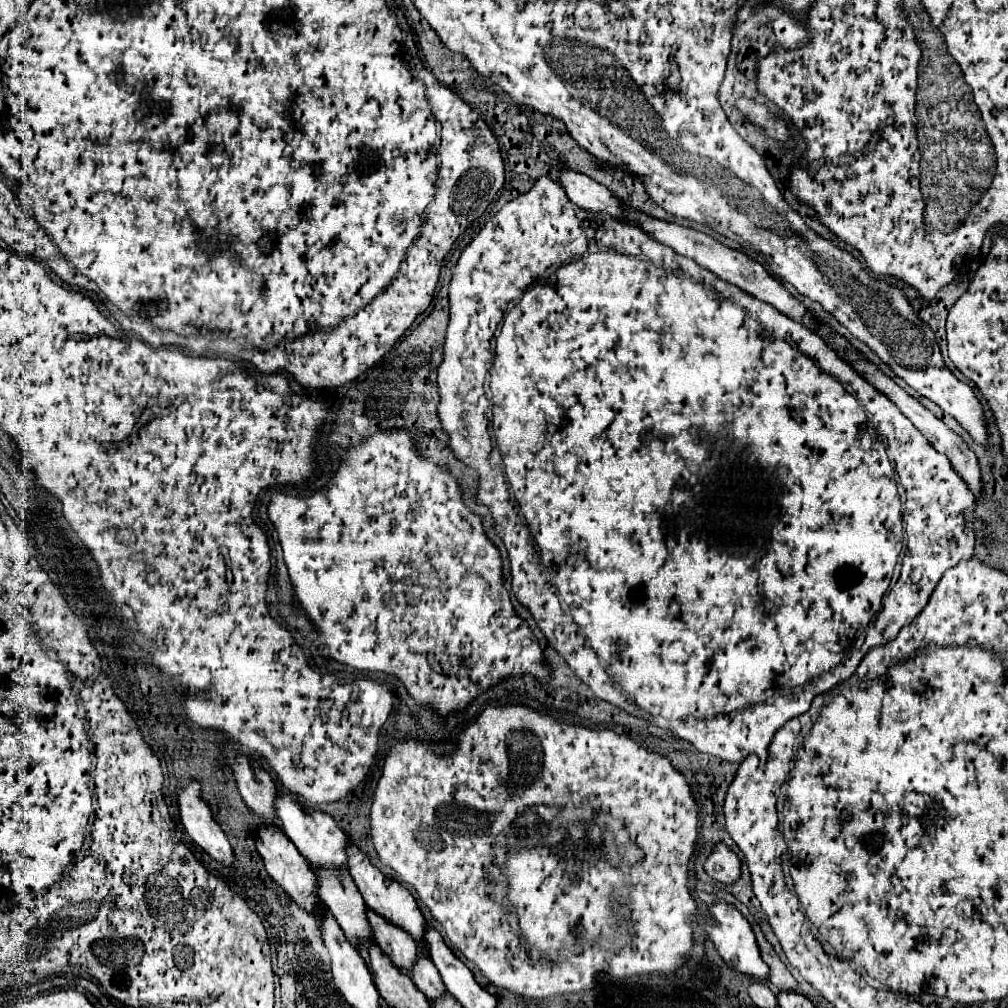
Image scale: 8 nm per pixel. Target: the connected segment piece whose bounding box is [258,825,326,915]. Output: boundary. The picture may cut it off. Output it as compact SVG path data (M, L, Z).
M260 825L258 829L258 853L264 859L266 871L270 873L270 877L290 895L292 901L296 901L308 915L312 915L316 911L316 907L326 907L318 895L318 877L314 875L312 867L308 865L308 861L298 853L298 849L294 847L294 843L290 843L290 839L286 839L286 835L278 829L278 827L266 827Z

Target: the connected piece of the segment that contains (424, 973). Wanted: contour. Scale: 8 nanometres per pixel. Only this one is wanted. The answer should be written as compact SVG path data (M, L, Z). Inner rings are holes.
M424 957L418 959L418 963L414 965L412 981L430 1001L440 999L446 993L446 985L442 985L442 977L438 975L438 969L430 959L424 959Z

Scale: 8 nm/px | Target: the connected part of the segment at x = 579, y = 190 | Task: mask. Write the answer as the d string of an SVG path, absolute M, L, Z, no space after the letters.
M560 167L560 185L564 187L568 199L582 209L602 211L612 215L614 219L622 217L618 199L600 183L590 179L584 173L572 171L568 167Z

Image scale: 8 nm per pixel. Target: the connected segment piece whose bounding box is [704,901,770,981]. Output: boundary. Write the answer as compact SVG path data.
M716 901L712 907L710 907L710 917L712 921L708 921L704 925L708 937L712 939L712 943L716 945L720 957L732 967L736 969L738 973L744 973L744 975L750 975L752 979L768 979L768 973L770 969L766 967L766 963L762 961L760 957L760 951L758 951L758 943L756 943L756 937L754 937L754 931L750 927L750 923L746 921L746 917L734 907L734 905L728 905L724 901Z

